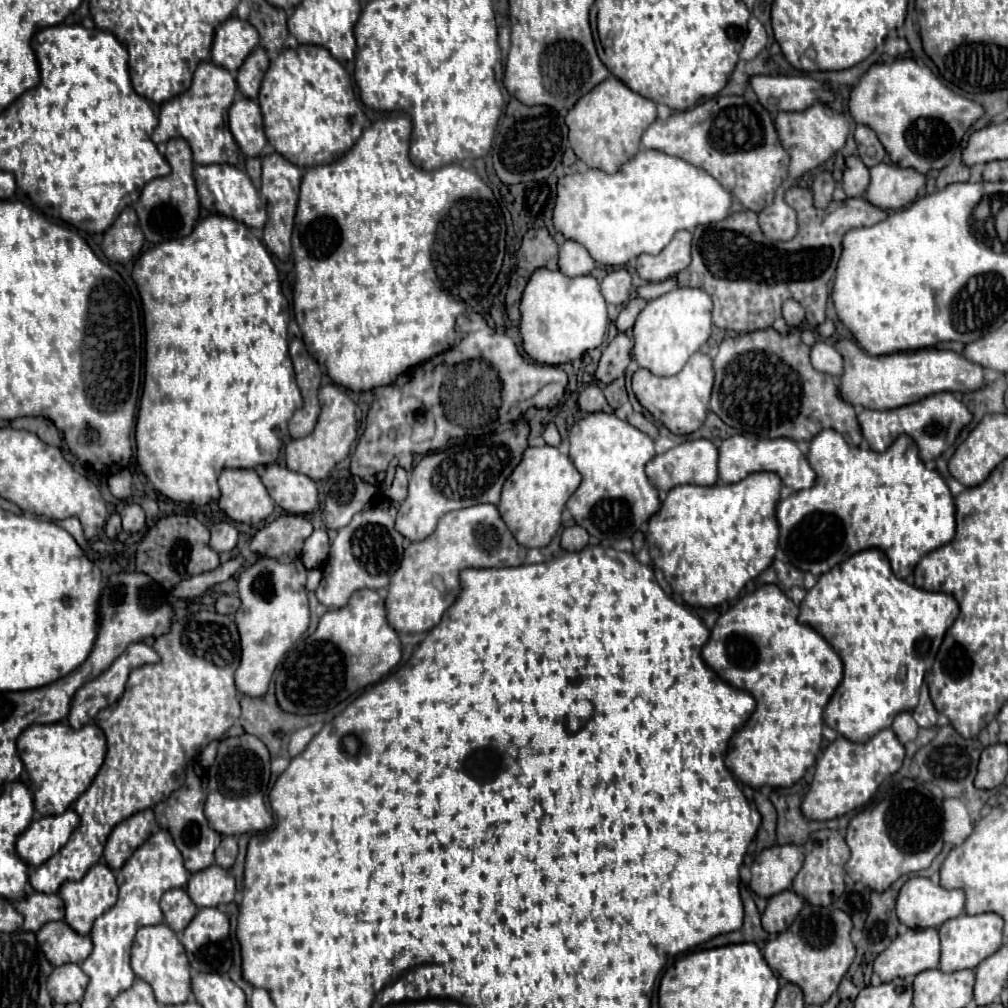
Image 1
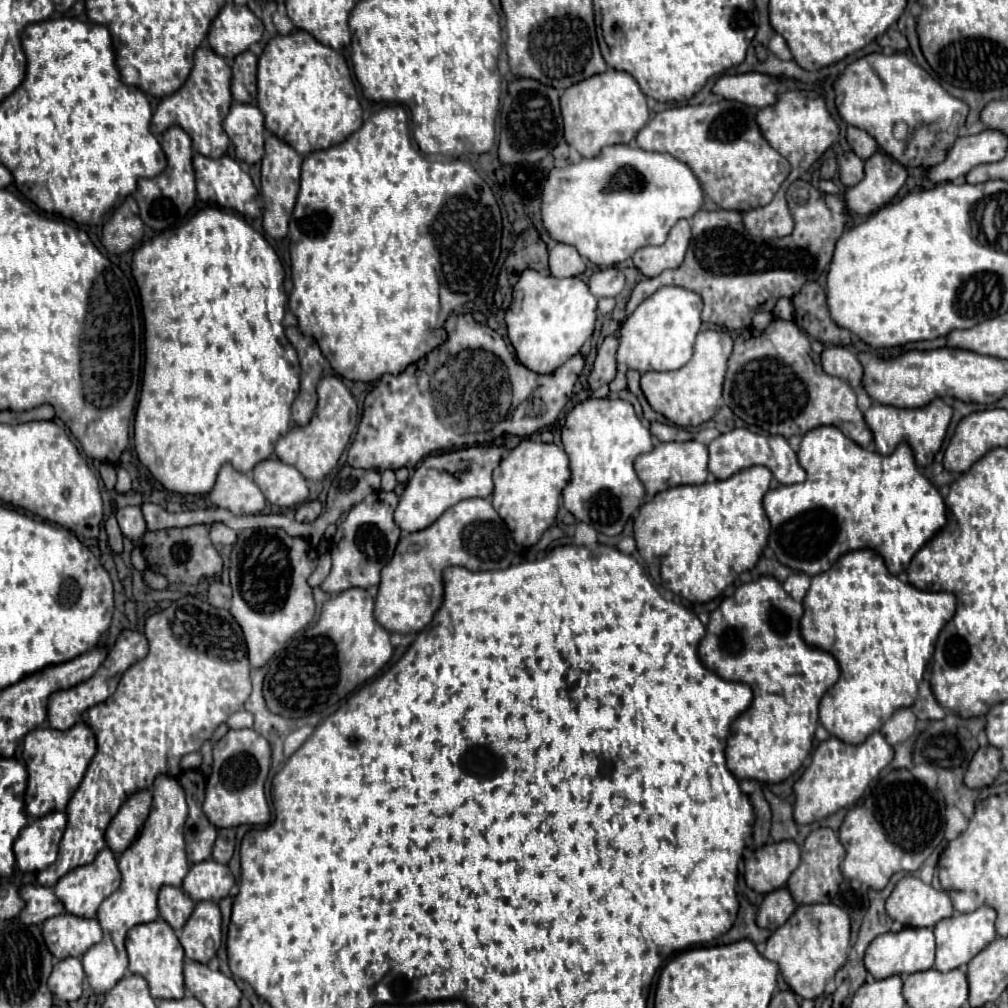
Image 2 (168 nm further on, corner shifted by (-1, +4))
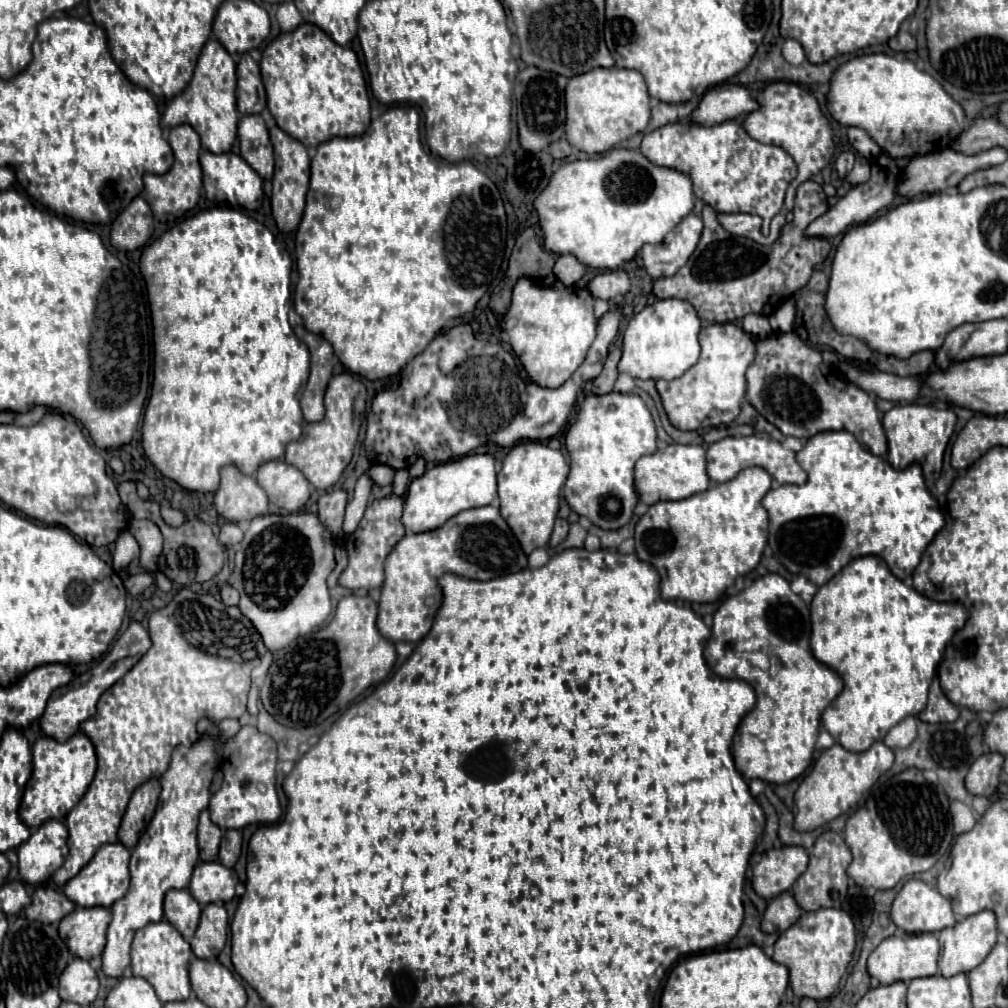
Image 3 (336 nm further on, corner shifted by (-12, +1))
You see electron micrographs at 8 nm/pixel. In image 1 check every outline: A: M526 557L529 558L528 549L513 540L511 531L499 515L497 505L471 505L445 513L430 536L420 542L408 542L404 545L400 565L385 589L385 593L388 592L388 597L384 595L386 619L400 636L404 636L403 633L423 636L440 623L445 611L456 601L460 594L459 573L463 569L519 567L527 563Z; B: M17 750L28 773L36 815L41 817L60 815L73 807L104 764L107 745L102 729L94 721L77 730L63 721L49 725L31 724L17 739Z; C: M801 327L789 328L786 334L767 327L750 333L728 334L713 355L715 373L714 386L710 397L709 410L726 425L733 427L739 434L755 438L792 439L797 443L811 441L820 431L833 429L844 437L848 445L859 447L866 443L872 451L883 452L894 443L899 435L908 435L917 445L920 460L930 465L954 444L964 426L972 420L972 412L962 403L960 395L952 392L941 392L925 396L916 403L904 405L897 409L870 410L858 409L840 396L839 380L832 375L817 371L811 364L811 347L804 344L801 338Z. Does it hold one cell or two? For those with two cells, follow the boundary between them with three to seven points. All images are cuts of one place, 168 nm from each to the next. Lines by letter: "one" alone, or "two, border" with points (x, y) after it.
A: one
B: one
C: two, border (858, 411), (856, 420), (864, 442)

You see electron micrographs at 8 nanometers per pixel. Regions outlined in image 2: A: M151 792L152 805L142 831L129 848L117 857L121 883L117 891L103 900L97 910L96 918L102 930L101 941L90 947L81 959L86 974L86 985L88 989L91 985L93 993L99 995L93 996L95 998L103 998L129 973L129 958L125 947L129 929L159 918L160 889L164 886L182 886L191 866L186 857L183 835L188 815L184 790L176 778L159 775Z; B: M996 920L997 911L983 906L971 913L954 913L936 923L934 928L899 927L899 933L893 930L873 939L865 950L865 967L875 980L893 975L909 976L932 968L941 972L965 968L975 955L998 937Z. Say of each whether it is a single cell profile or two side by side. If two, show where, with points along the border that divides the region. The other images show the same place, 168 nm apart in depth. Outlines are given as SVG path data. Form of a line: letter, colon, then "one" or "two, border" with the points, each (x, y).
A: one
B: two, border (933, 928), (932, 932), (935, 940), (934, 967)

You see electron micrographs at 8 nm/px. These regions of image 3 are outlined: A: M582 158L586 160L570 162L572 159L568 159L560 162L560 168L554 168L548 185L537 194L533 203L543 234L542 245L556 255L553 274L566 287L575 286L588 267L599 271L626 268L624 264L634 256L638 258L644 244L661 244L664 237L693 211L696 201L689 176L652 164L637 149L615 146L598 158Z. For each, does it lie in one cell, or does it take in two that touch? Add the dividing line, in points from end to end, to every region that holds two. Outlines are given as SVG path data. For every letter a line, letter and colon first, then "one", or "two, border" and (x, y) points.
A: two, border (556, 256), (562, 253), (570, 253), (585, 268)

